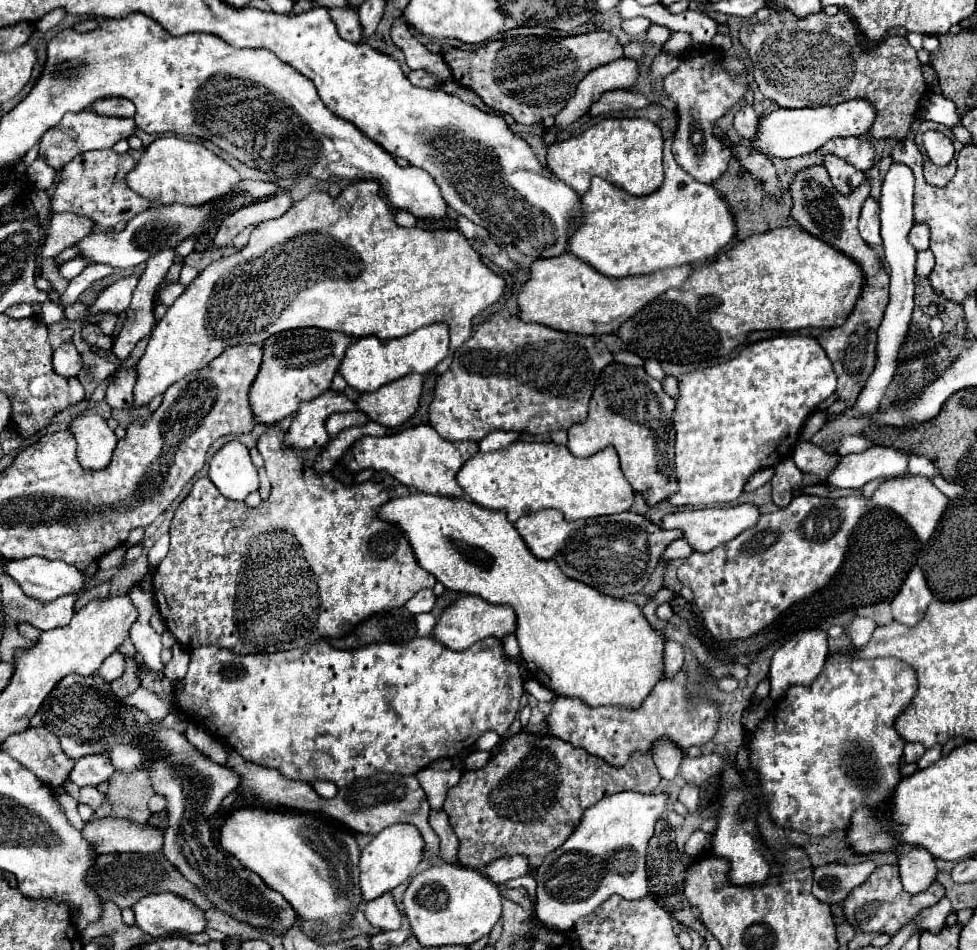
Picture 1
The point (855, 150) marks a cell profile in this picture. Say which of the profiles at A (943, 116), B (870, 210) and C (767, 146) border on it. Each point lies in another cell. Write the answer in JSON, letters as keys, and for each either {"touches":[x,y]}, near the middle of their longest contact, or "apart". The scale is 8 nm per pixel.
{"A":"apart","B":"apart","C":{"touches":[837,137]}}

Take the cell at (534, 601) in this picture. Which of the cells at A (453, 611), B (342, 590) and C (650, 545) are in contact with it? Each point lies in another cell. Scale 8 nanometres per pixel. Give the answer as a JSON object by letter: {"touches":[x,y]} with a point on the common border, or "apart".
{"A":{"touches":[495,604]},"B":{"touches":[407,540]},"C":{"touches":[560,568]}}

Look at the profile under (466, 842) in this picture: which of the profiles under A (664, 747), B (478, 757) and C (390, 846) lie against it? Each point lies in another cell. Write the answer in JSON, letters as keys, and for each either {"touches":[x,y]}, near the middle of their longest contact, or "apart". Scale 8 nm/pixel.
{"A":{"touches":[655,764]},"B":{"touches":[478,768]},"C":"apart"}

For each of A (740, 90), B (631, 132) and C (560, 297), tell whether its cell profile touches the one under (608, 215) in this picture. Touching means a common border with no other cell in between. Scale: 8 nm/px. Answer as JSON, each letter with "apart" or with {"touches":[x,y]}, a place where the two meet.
{"A":{"touches":[682,168]},"B":{"touches":[623,188]},"C":{"touches":[624,276]}}

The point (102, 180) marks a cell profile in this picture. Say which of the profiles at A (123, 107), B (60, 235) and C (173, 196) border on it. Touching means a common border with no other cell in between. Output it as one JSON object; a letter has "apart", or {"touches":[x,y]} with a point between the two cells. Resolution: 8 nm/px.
{"A":"apart","B":{"touches":[77,214]},"C":{"touches":[134,190]}}

